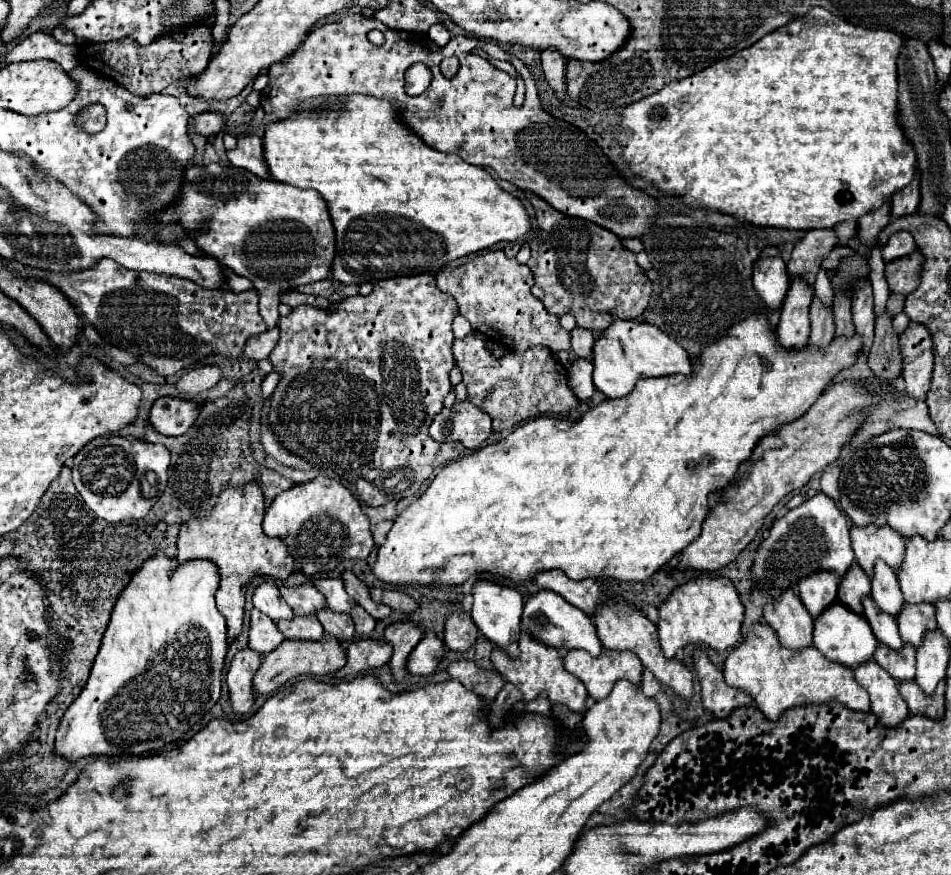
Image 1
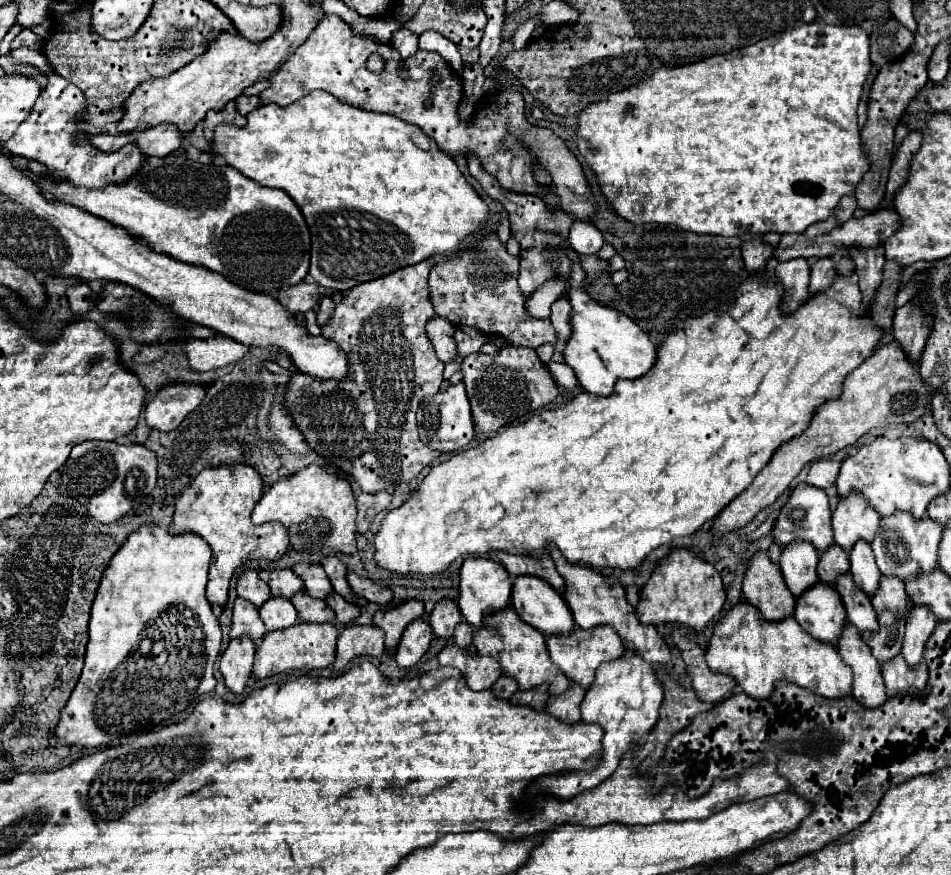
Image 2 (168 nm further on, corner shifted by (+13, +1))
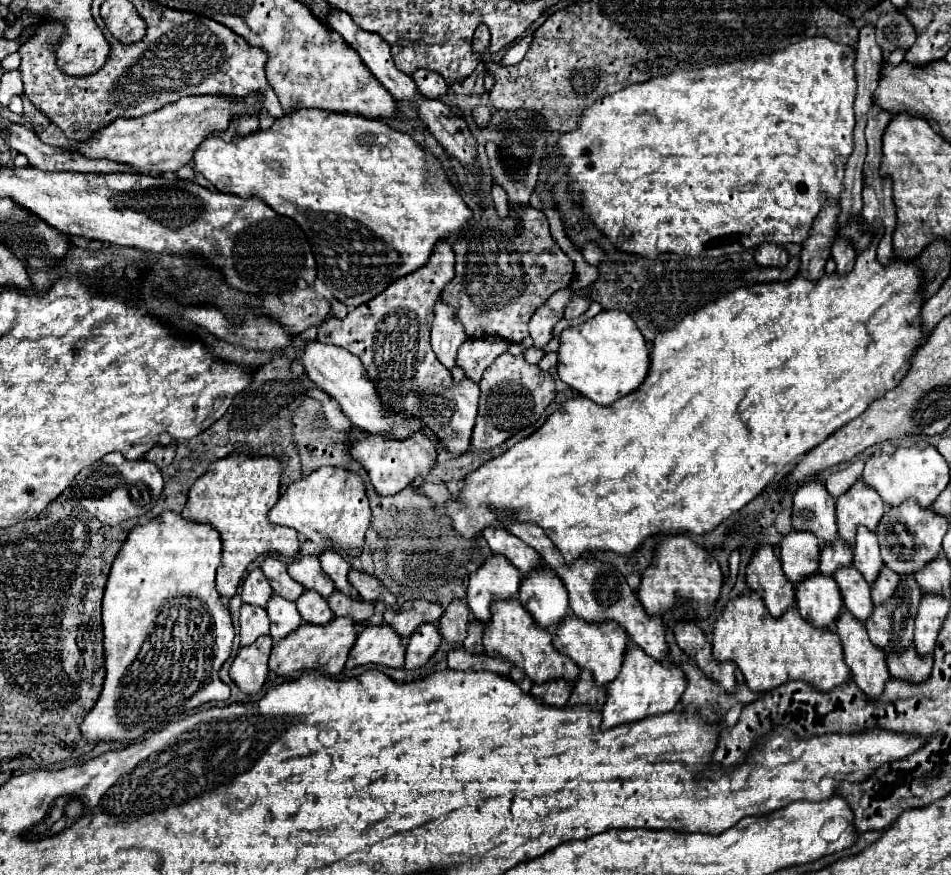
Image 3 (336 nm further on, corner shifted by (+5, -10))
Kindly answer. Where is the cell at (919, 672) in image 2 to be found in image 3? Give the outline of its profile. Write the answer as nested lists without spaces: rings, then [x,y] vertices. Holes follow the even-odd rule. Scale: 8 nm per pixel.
[[[909,647],[901,655],[891,653],[887,657],[887,667],[889,667],[891,677],[907,681],[911,685],[925,683],[931,675],[931,665],[933,665],[933,655],[917,657],[917,651],[913,647]]]

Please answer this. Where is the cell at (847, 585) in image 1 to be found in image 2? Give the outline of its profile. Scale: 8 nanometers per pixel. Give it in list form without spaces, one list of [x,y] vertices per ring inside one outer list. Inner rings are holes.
[[[833,544],[833,546],[829,546],[829,550],[819,554],[819,564],[817,564],[819,580],[833,584],[835,576],[841,572],[847,572],[847,570],[849,570],[849,558],[847,558],[847,552],[841,550],[841,546]]]

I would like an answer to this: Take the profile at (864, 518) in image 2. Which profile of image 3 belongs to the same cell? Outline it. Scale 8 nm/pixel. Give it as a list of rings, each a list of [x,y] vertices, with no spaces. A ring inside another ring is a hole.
[[[859,479],[847,493],[837,499],[837,527],[839,539],[847,541],[853,547],[855,533],[863,525],[871,531],[877,529],[881,517],[885,513],[885,505],[873,489],[863,485]]]

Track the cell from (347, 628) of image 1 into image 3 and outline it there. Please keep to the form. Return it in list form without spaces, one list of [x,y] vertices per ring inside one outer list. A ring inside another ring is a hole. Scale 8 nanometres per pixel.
[[[305,591],[295,603],[297,603],[297,609],[305,623],[325,625],[335,617],[333,611],[329,609],[327,601],[321,595],[317,595],[315,591]]]

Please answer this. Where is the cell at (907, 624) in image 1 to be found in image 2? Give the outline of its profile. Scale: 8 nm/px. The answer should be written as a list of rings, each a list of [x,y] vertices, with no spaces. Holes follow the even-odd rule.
[[[881,576],[879,588],[875,590],[875,594],[871,594],[871,604],[873,604],[877,614],[881,614],[883,610],[893,610],[899,614],[911,612],[911,604],[907,600],[905,584],[901,578]]]

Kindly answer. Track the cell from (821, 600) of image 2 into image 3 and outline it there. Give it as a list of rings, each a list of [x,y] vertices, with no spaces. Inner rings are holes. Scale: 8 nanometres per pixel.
[[[821,573],[801,581],[795,589],[795,597],[801,617],[817,629],[833,627],[843,611],[841,591],[837,589],[835,579]]]

